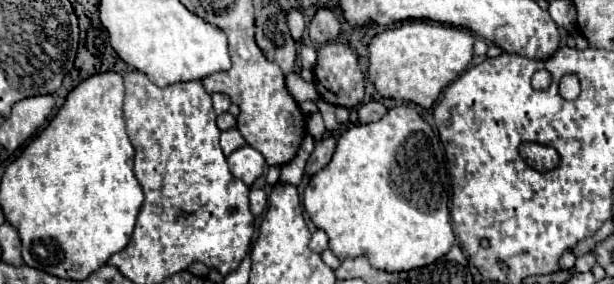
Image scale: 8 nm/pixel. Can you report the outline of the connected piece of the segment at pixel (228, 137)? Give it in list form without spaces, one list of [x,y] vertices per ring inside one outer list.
[[[231,128],[231,130],[221,132],[221,148],[223,148],[223,154],[225,154],[225,156],[229,156],[233,150],[237,150],[237,148],[241,148],[241,146],[245,146],[245,140],[243,140],[243,136],[239,134],[237,128]]]

